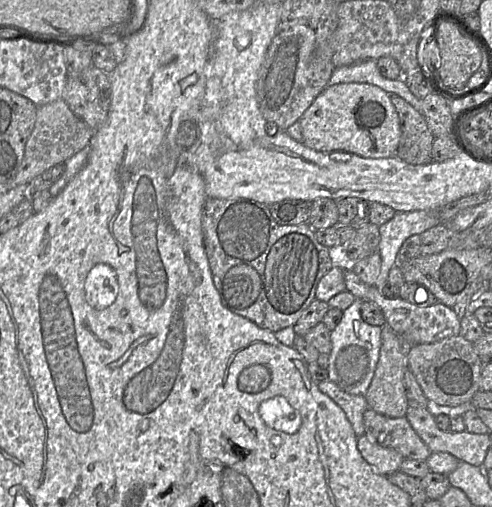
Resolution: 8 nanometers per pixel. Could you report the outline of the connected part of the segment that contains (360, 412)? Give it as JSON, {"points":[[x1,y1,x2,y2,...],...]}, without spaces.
{"points":[[329,380,316,383,318,389,331,398,344,411,356,437,363,436,365,434,363,417,365,411,369,408,365,396,349,394]]}

